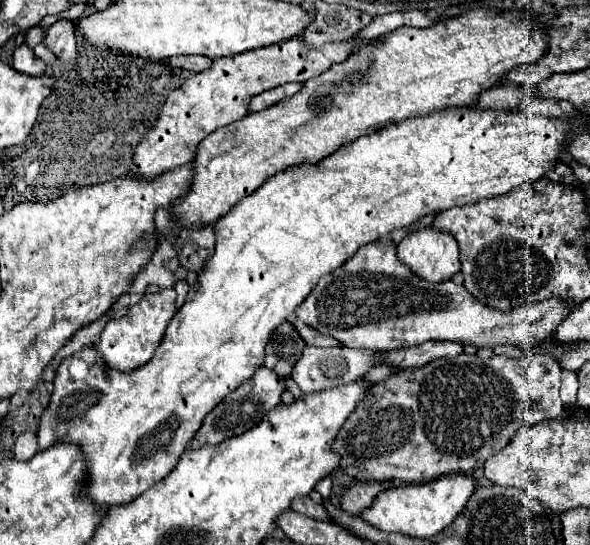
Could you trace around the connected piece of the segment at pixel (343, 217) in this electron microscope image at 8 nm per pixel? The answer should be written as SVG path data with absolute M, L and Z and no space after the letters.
M451 107L451 109L443 109L443 111L435 111L423 119L407 119L403 123L395 123L393 127L385 127L381 131L375 131L373 135L365 135L359 137L357 141L339 147L333 155L321 159L319 163L303 163L303 165L293 165L285 171L279 171L279 175L267 179L257 191L253 191L251 195L243 197L237 205L231 207L229 213L225 213L217 223L215 223L215 251L213 255L207 259L205 267L199 273L199 279L193 287L193 303L185 303L175 317L169 321L169 327L165 331L165 337L161 341L161 345L157 347L153 359L145 365L141 365L139 369L133 371L119 371L109 367L103 357L99 355L99 351L93 345L83 347L81 351L73 353L71 357L63 359L61 365L55 369L55 381L53 381L53 395L49 401L49 407L43 411L41 417L41 425L39 425L39 449L47 449L57 441L71 441L71 443L79 443L83 447L83 453L89 461L89 497L95 503L103 503L103 505L121 505L121 503L129 503L133 501L137 495L141 495L143 491L147 491L149 487L153 487L157 481L161 481L163 477L167 477L173 467L179 461L179 455L189 447L193 435L197 433L197 429L201 427L203 417L217 405L221 403L223 397L227 397L233 389L237 389L241 383L249 381L255 371L263 365L265 359L265 345L269 343L269 335L289 319L289 315L303 303L303 299L313 291L313 287L317 285L319 277L325 273L331 273L335 269L339 269L353 253L357 253L359 247L373 243L377 239L385 239L389 237L389 233L393 229L403 229L403 227L411 227L415 221L419 221L423 215L427 213L439 213L445 211L449 207L455 205L467 205L467 203L477 203L479 199L485 197L493 197L493 195L503 195L523 183L531 183L537 181L539 177L543 177L549 169L553 169L553 163L557 161L557 153L565 149L565 121L561 119L547 119L547 117L531 117L525 115L523 111L513 111L513 113L505 113L505 111L471 111L469 107Z

